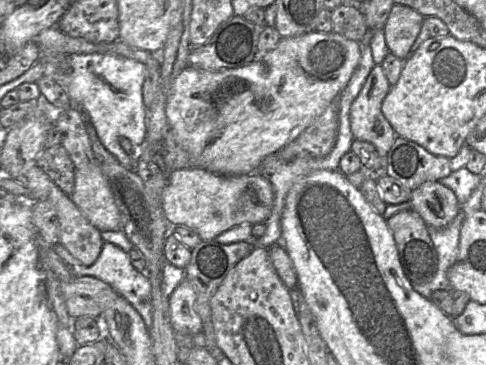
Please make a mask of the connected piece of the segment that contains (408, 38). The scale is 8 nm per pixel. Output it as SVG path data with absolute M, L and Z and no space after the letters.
M395 3L384 27L389 53L406 60L420 33L424 18L413 8Z

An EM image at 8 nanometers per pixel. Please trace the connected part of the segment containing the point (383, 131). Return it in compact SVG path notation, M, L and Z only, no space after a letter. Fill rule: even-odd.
M375 65L350 108L353 138L374 145L381 159L387 159L388 152L397 138L381 111L382 102L390 88L382 66Z

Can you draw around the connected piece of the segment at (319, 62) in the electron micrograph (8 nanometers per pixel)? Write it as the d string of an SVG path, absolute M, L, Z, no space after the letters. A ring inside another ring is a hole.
M315 30L297 37L281 38L274 50L256 52L254 60L242 67L206 71L187 66L169 89L166 102L169 127L178 145L191 156L195 167L224 176L254 173L265 158L296 139L339 97L360 59L360 43L334 32Z

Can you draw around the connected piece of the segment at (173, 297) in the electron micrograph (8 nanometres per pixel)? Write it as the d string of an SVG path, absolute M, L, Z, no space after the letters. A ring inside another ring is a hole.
M184 279L168 297L170 320L174 332L194 335L203 332L203 324L196 310L196 294Z

